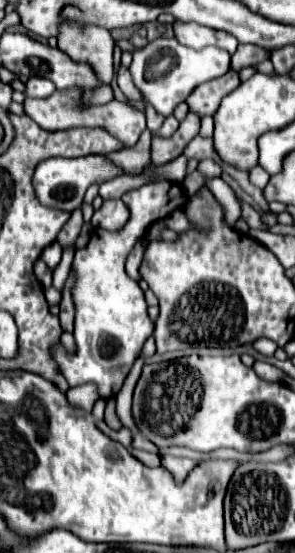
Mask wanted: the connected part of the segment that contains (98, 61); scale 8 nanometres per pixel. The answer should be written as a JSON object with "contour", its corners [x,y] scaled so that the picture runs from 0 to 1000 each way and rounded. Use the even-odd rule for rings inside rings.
{"contour":[[[210,49],[210,63],[197,63],[197,85],[237,99],[244,110],[298,114],[339,154],[373,150],[386,139],[386,71],[373,56],[346,56],[346,49],[305,49],[305,56],[278,60],[251,56],[251,49]]]}

